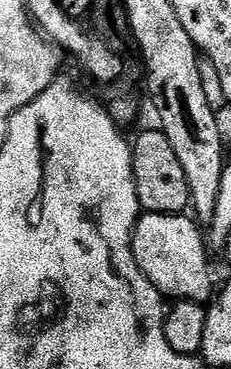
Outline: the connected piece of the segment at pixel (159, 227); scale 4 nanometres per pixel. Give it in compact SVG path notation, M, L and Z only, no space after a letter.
M141 213L140 219L136 222L136 231L132 233L132 251L136 257L136 267L146 276L146 280L150 280L150 284L154 284L154 288L160 290L165 299L204 304L214 294L212 270L208 267L210 250L206 245L205 231L203 229L200 231L199 228L201 229L201 227L191 217L189 218L184 214Z

